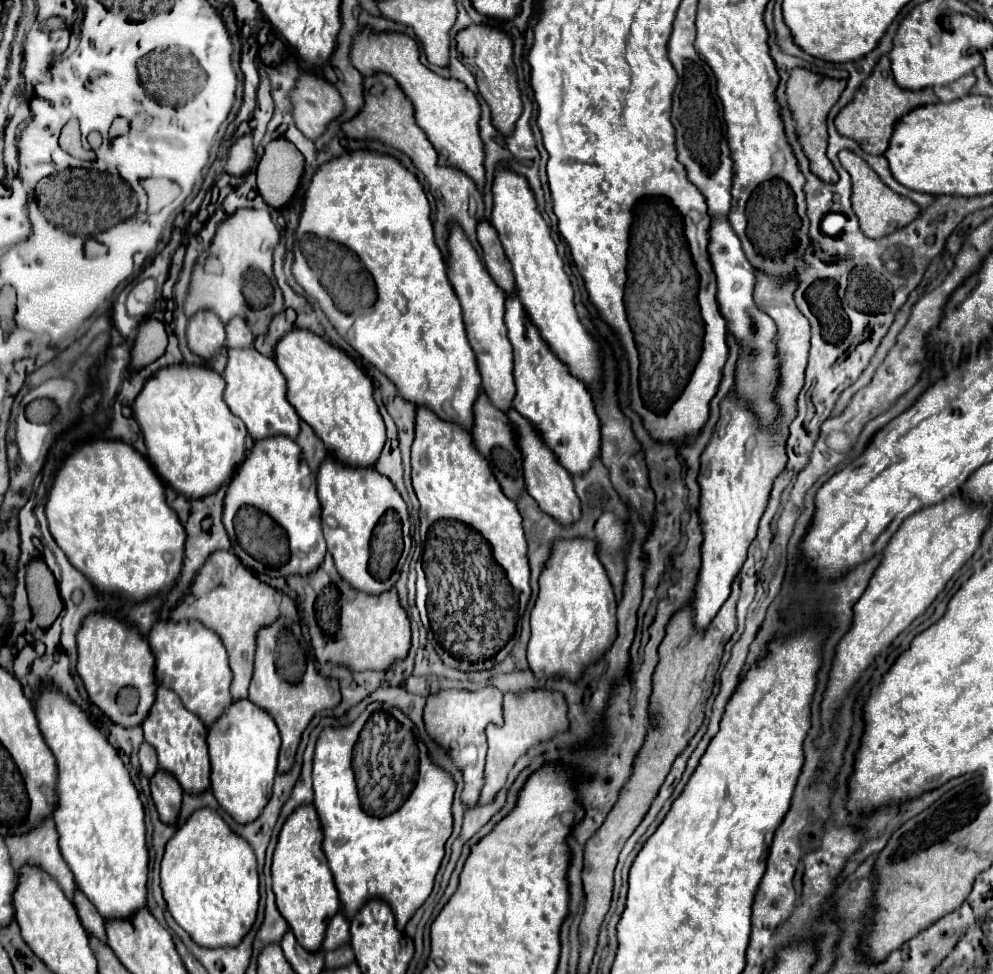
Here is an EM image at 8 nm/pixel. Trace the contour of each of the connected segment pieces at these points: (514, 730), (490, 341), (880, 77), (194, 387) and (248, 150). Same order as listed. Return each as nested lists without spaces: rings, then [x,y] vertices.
[[[532,691],[522,695],[504,695],[504,725],[488,725],[488,757],[486,757],[486,769],[484,769],[484,787],[480,791],[478,805],[486,805],[496,797],[496,793],[506,785],[508,773],[514,767],[514,763],[528,753],[528,749],[536,747],[538,743],[552,739],[558,733],[568,731],[568,709],[562,693],[558,691]]]
[[[452,227],[450,239],[450,265],[448,265],[448,277],[450,283],[462,303],[462,315],[464,315],[464,325],[466,325],[466,335],[468,341],[476,353],[476,363],[478,371],[482,375],[482,389],[486,397],[496,405],[496,409],[508,413],[512,409],[512,399],[516,395],[516,385],[514,385],[514,363],[512,363],[512,345],[506,337],[506,297],[500,293],[500,289],[494,285],[492,277],[480,263],[478,253],[474,247],[468,243],[466,235],[460,231],[460,227]]]
[[[884,55],[884,57],[880,57],[872,75],[858,87],[854,101],[848,103],[838,113],[834,123],[842,137],[854,139],[866,153],[884,155],[884,151],[890,145],[890,137],[894,133],[896,121],[902,119],[906,113],[914,111],[916,107],[934,105],[934,103],[938,103],[938,97],[934,95],[934,91],[904,91],[904,89],[896,87],[896,81],[892,79],[892,71],[890,71],[890,59]]]
[[[170,365],[160,369],[152,379],[146,381],[142,393],[136,397],[132,409],[134,419],[140,423],[144,443],[148,449],[148,459],[156,473],[166,481],[166,485],[182,495],[184,499],[204,499],[214,495],[220,485],[232,481],[234,473],[244,461],[246,453],[246,427],[236,419],[222,399],[224,379],[210,367],[202,365]]]
[[[244,135],[230,147],[226,171],[234,177],[244,177],[254,161],[256,161],[256,153],[252,147],[252,135]]]

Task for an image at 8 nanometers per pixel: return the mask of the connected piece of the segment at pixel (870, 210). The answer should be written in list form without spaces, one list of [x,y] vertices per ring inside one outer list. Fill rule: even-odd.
[[[840,151],[838,157],[840,157],[842,167],[852,177],[852,207],[854,207],[856,217],[860,219],[860,229],[866,237],[882,239],[882,237],[894,233],[896,229],[910,225],[920,215],[920,207],[916,203],[912,203],[910,199],[900,197],[892,189],[888,189],[862,157],[854,155],[852,151]]]

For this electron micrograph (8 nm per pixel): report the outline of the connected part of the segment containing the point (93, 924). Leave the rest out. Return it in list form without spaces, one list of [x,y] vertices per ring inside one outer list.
[[[76,891],[74,893],[74,905],[76,905],[76,911],[78,911],[78,917],[82,919],[82,925],[84,929],[100,939],[102,943],[106,943],[106,927],[104,927],[104,919],[98,915],[98,911],[92,907],[92,903],[86,899],[84,893]]]

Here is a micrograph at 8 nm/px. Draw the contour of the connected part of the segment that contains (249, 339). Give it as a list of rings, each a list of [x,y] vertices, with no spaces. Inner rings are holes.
[[[232,319],[232,323],[226,325],[228,331],[228,345],[230,349],[248,349],[254,345],[254,333],[244,323],[244,319]]]

